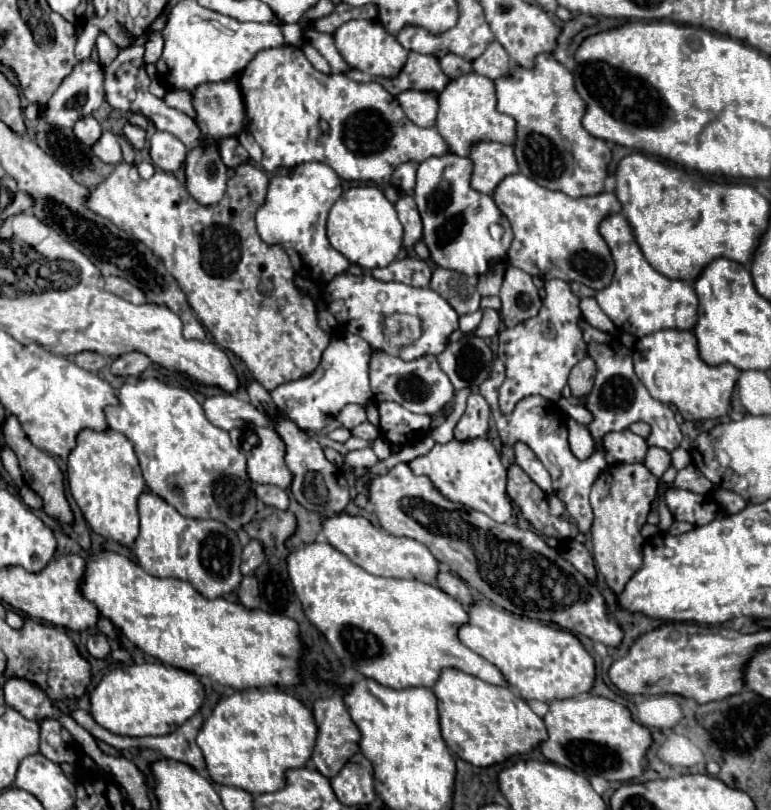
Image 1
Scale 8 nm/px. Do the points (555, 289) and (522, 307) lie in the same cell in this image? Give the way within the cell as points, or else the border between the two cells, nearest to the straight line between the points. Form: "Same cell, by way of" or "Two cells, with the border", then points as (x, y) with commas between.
Two cells, with the border (504, 326), (511, 328), (517, 326), (520, 322), (525, 322), (530, 318), (535, 318), (538, 315), (540, 308), (542, 307), (543, 300)

